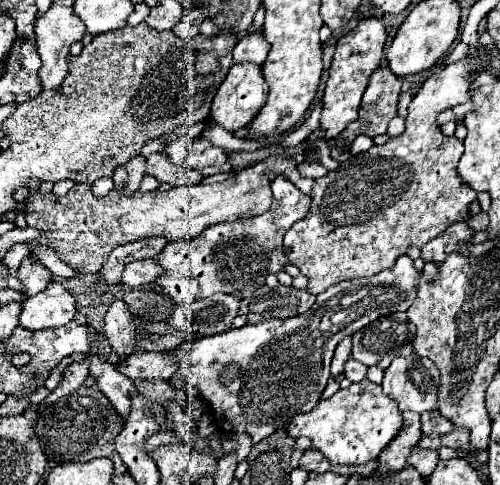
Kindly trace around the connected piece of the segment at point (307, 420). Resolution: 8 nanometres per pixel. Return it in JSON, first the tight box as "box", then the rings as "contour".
{"box":[288,378,404,464],"contour":[[[364,378],[348,390],[338,390],[332,398],[320,400],[312,412],[298,414],[288,426],[290,436],[312,438],[312,448],[320,450],[332,464],[366,464],[380,456],[390,440],[398,436],[404,426],[398,404],[390,400],[380,384]]]}

